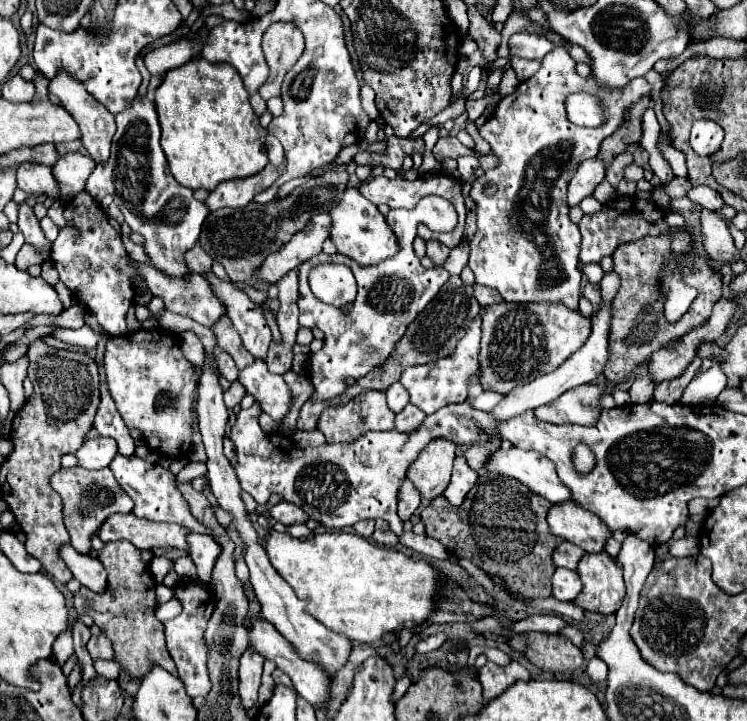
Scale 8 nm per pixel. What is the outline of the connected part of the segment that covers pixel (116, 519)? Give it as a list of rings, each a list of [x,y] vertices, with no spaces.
[[[134,514],[126,516],[110,516],[106,524],[102,524],[100,534],[104,542],[112,540],[128,540],[138,550],[152,550],[152,548],[178,548],[188,552],[186,542],[186,528],[180,524],[158,524],[150,520],[142,520]]]

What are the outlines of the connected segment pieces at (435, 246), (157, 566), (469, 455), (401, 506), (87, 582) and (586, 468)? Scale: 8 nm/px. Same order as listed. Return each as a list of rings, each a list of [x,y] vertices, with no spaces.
[[[428,242],[426,244],[426,256],[434,262],[434,266],[442,266],[450,254],[450,248],[446,248],[440,242]]]
[[[156,556],[156,558],[152,560],[152,564],[150,564],[150,574],[152,574],[152,578],[154,578],[156,582],[162,582],[164,576],[166,576],[168,572],[172,572],[172,570],[174,570],[174,562],[168,560],[166,556]]]
[[[494,434],[488,442],[470,444],[470,446],[464,450],[464,458],[466,458],[468,466],[470,466],[472,470],[476,470],[476,472],[482,470],[482,468],[488,464],[488,460],[492,458],[492,454],[500,450],[500,444],[502,444],[502,438],[496,436],[496,434]]]
[[[404,478],[400,490],[398,490],[398,516],[406,522],[412,518],[412,514],[416,512],[416,508],[420,506],[420,492],[414,488],[414,484]]]
[[[70,544],[62,546],[60,556],[66,562],[66,566],[70,568],[70,572],[74,574],[74,578],[82,586],[90,588],[92,592],[104,592],[106,590],[106,584],[108,584],[106,582],[106,570],[98,558],[82,556]]]
[[[585,444],[577,445],[574,452],[574,466],[578,468],[578,472],[590,472],[590,468],[594,466],[594,456],[590,456],[590,450]]]

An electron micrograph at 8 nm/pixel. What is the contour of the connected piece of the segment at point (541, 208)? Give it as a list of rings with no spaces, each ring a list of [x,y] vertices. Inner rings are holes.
[[[556,46],[550,56],[542,58],[540,70],[520,82],[510,96],[498,102],[496,112],[480,128],[480,136],[492,146],[494,156],[500,164],[486,170],[482,178],[472,182],[470,196],[478,204],[478,230],[470,242],[470,270],[474,272],[476,284],[496,288],[506,302],[552,302],[562,304],[568,310],[578,310],[580,298],[580,268],[578,268],[578,226],[568,220],[566,186],[574,176],[578,164],[586,158],[594,158],[600,150],[604,138],[608,138],[624,122],[624,114],[644,96],[650,96],[650,84],[646,78],[634,78],[622,92],[620,90],[600,90],[606,102],[606,124],[600,128],[580,128],[568,122],[564,100],[574,90],[596,90],[592,78],[580,78],[574,68],[574,60],[566,48]],[[486,186],[496,186],[492,196],[486,196]]]

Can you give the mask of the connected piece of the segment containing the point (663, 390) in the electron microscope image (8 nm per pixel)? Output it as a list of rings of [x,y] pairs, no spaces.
[[[694,358],[692,364],[688,366],[688,372],[682,374],[682,378],[678,380],[670,380],[670,382],[662,382],[654,388],[654,400],[656,402],[664,402],[664,404],[678,404],[682,398],[684,388],[690,384],[690,380],[696,376],[696,372],[700,370],[702,360]]]

